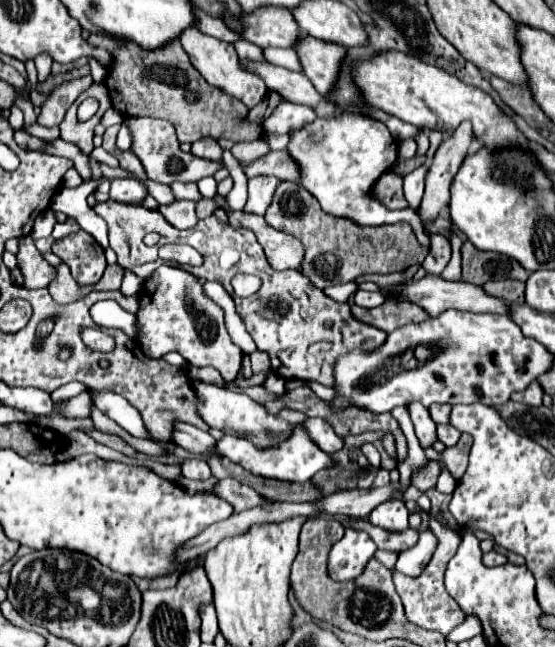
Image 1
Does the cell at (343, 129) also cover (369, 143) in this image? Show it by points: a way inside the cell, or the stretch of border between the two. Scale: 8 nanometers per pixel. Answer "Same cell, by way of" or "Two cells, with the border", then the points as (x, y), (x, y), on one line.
Same cell, by way of (357, 134)

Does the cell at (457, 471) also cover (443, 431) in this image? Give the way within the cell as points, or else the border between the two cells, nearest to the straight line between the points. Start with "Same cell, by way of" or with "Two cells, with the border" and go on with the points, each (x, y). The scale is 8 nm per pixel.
Two cells, with the border (446, 448), (456, 446), (457, 442), (459, 442), (459, 438), (461, 437), (461, 433)

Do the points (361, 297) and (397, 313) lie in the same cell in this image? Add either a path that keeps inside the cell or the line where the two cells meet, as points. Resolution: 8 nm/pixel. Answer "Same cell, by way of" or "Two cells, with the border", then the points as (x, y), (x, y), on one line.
Two cells, with the border (354, 303), (357, 306), (366, 309), (373, 309), (381, 306), (381, 304), (384, 304), (386, 301)

